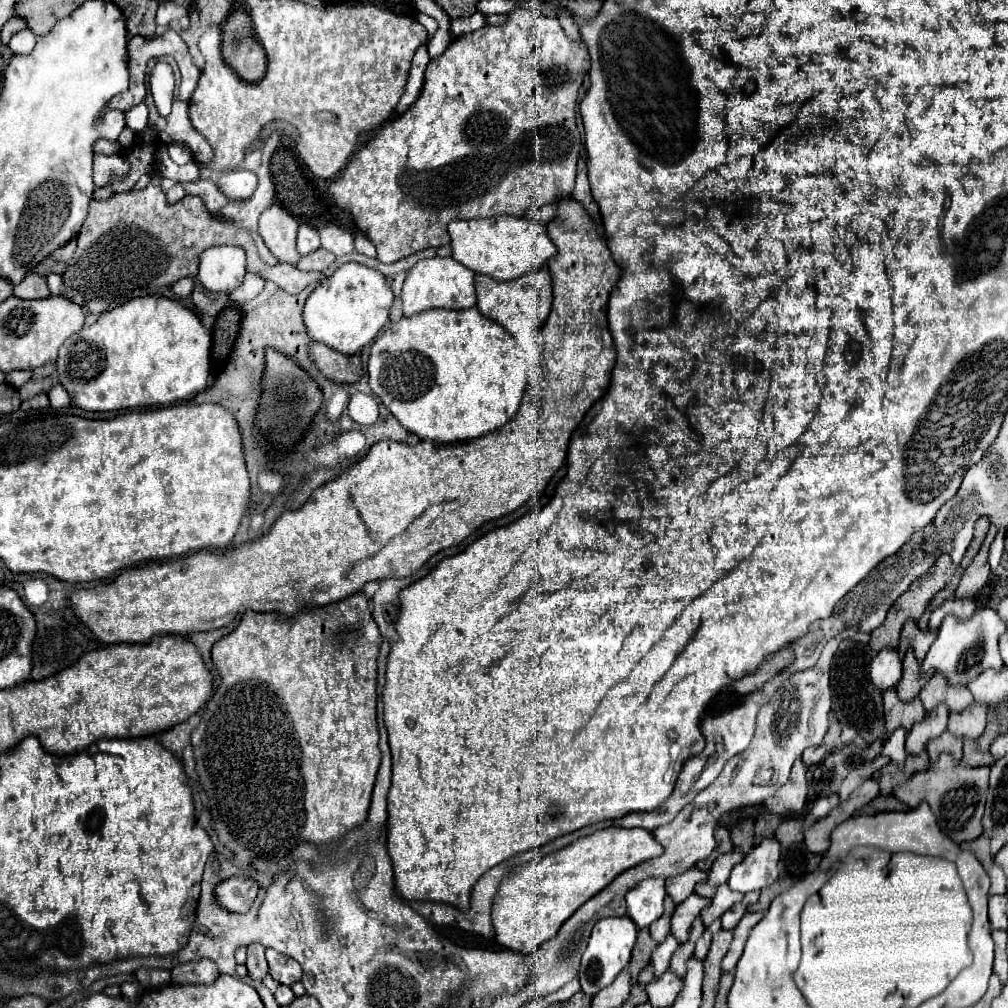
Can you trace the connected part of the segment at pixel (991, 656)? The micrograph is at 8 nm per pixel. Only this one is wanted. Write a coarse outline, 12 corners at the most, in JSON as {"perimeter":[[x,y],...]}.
{"perimeter":[[979,607],[947,615],[923,669],[967,685],[1001,669],[1007,623]]}

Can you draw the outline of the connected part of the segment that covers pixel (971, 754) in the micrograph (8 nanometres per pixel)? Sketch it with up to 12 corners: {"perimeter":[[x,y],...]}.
{"perimeter":[[965,739],[969,765],[993,765],[991,753],[981,753],[977,741]]}

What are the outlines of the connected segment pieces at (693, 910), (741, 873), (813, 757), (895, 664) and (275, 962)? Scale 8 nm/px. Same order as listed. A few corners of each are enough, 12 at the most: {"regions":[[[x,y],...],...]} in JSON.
{"regions":[[[693,893],[675,909],[671,933],[687,941],[691,923],[711,899]],[[763,839],[737,863],[729,887],[761,891],[779,877],[781,845]],[[825,743],[803,753],[805,765],[819,763],[827,755]],[[885,647],[871,661],[871,681],[885,691],[899,683],[903,657]],[[267,949],[269,975],[293,985],[303,969],[295,959]]]}

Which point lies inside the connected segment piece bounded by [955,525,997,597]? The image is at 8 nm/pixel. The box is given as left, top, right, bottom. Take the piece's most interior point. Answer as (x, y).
(976, 575)

